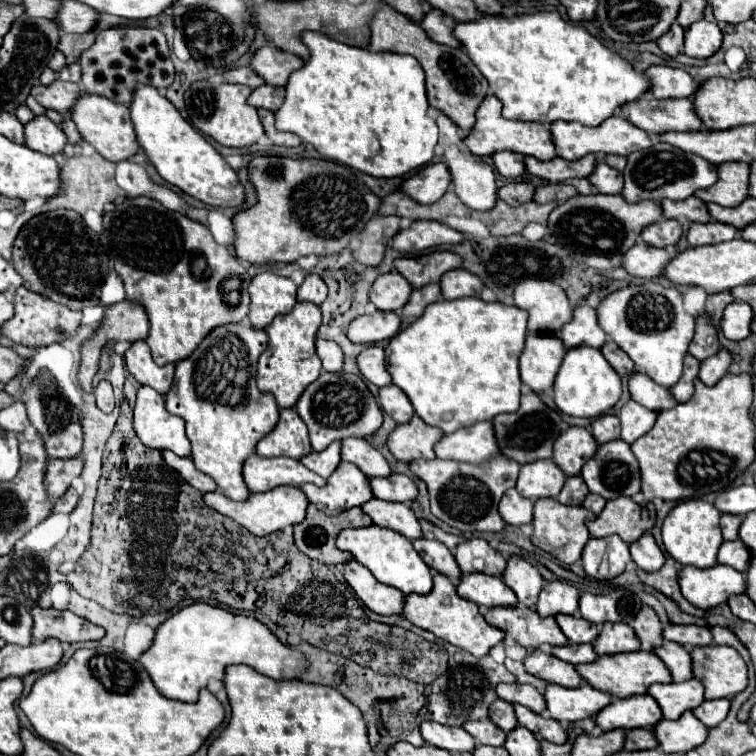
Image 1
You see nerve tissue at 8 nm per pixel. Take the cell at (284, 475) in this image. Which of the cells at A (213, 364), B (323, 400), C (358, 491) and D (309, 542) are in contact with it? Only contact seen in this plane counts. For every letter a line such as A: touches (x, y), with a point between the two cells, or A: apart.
A: touches (242, 473)
B: apart
C: touches (315, 484)
D: apart

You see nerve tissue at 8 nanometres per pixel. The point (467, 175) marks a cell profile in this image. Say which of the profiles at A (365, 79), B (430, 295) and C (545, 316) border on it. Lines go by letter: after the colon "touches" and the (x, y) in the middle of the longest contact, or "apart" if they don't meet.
A: touches (438, 137)
B: apart
C: apart

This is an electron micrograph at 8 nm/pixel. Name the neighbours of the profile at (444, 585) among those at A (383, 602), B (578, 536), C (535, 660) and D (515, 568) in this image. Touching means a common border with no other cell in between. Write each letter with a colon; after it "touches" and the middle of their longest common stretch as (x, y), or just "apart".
A: touches (403, 606)
B: apart
C: apart
D: apart

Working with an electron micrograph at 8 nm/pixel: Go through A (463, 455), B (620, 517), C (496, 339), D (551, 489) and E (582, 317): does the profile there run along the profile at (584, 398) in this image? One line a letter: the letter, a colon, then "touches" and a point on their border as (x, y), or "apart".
A: apart
B: apart
C: apart
D: apart
E: touches (584, 346)

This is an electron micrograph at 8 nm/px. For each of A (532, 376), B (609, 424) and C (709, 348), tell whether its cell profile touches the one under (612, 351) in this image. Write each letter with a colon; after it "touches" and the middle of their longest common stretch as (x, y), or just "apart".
A: apart
B: apart
C: apart

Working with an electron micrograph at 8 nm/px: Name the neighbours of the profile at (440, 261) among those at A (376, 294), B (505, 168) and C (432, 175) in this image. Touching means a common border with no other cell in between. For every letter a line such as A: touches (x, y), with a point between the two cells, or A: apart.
A: touches (404, 277)
B: apart
C: apart

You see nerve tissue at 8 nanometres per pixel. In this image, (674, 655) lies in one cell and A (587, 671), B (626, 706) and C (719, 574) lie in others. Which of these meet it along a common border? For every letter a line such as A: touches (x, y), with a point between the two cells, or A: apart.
A: touches (664, 663)
B: apart
C: apart

